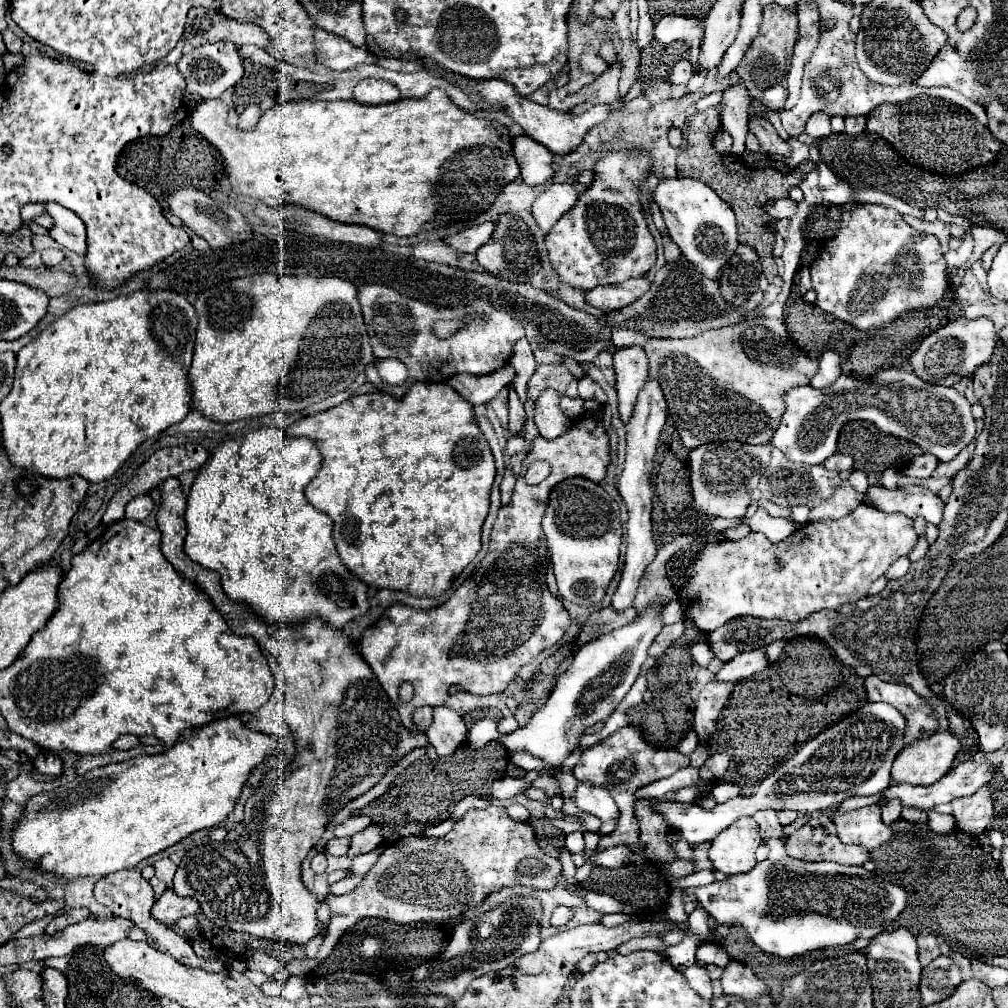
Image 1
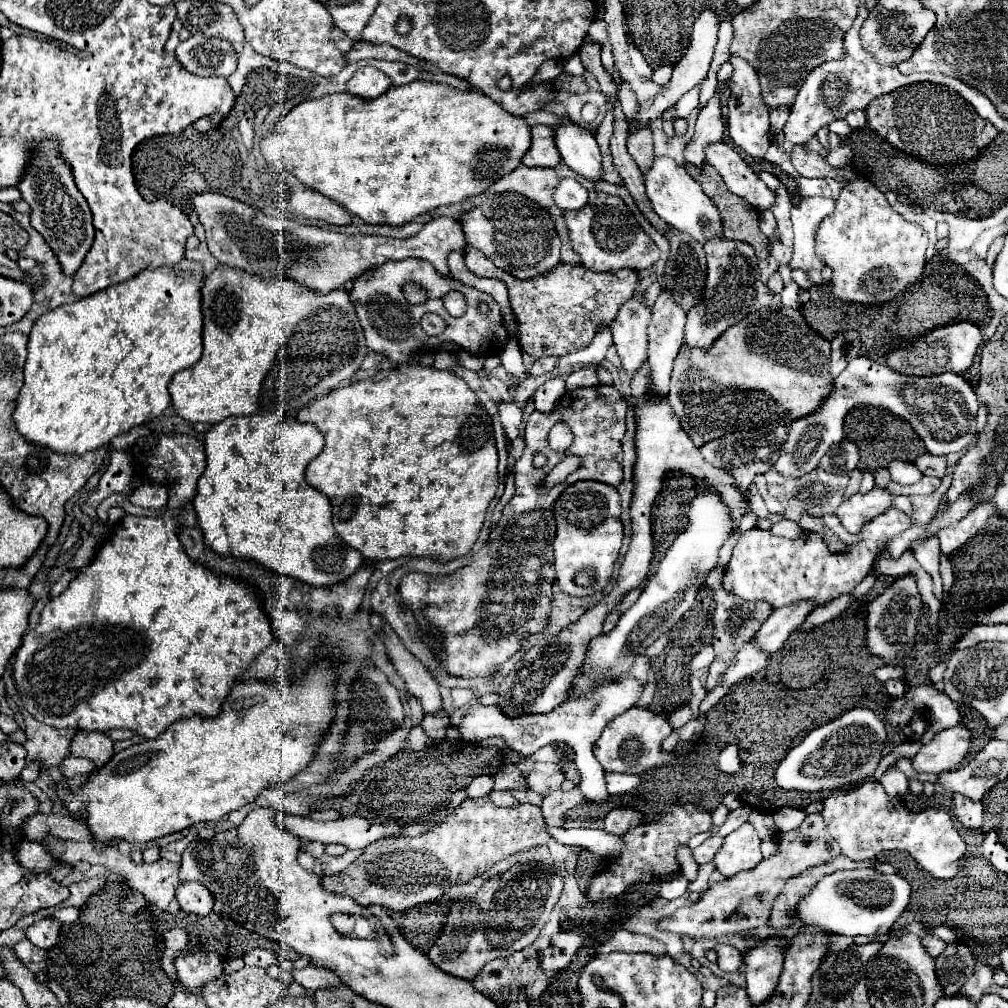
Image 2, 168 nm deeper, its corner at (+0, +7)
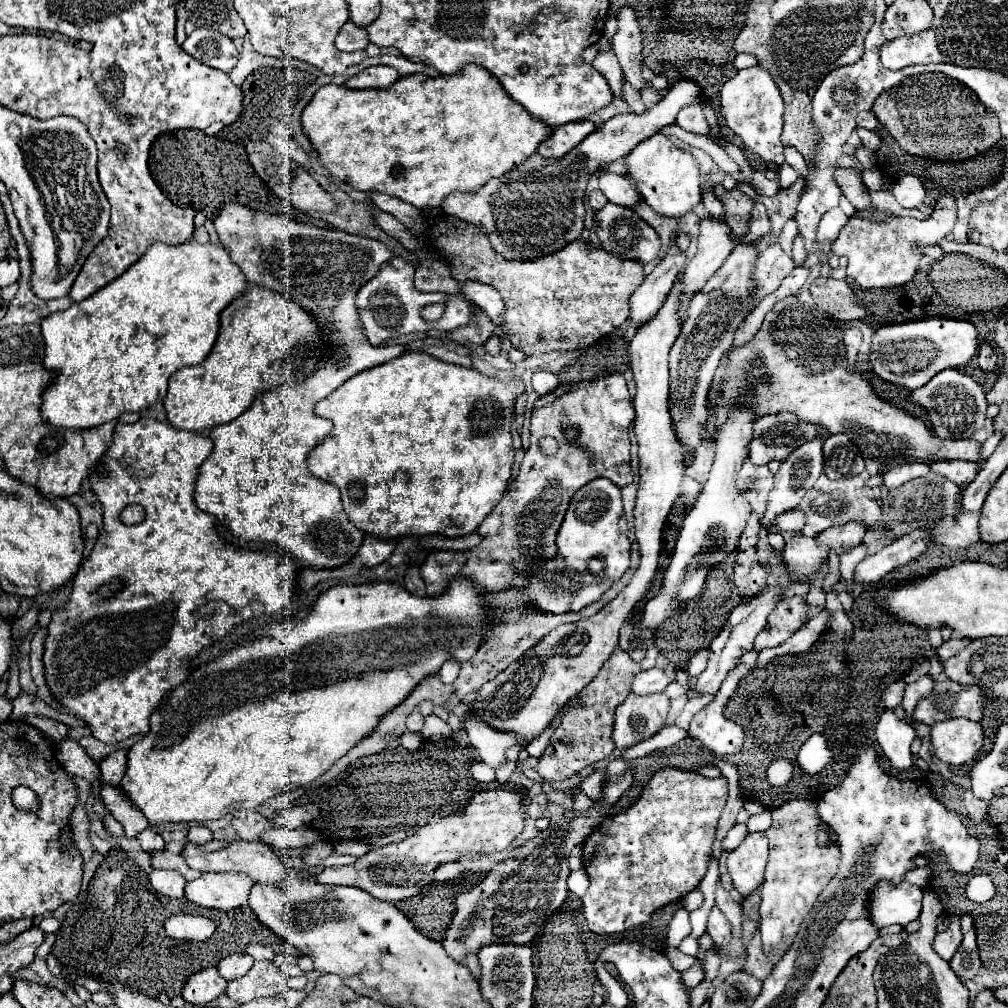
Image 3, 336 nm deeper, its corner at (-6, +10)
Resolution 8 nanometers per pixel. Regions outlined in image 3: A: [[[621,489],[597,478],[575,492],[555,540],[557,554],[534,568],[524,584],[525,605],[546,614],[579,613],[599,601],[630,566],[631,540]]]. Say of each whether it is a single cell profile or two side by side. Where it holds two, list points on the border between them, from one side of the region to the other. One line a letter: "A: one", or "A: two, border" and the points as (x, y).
A: one

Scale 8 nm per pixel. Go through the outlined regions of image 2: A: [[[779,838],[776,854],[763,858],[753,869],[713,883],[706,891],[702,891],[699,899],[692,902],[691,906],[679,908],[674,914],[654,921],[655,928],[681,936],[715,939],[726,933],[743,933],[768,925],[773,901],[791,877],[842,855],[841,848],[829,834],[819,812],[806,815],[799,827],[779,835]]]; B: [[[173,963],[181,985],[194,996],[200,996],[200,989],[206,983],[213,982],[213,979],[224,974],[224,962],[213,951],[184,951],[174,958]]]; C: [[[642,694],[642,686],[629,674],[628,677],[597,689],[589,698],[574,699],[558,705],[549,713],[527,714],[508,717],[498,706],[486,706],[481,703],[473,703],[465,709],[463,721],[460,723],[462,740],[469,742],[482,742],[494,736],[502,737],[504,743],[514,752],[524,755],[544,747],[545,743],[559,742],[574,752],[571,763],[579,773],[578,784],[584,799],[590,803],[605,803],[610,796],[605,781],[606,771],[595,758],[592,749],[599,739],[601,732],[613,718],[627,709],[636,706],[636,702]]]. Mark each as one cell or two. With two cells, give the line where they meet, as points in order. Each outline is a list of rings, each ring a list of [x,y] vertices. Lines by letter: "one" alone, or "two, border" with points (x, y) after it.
A: one
B: one
C: one

